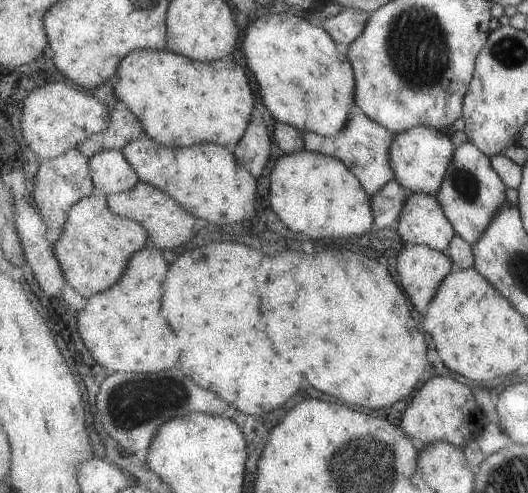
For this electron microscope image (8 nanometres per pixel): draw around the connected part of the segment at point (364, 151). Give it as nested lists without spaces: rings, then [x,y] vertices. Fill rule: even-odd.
[[[360,106],[353,108],[352,118],[340,136],[332,138],[316,134],[316,132],[308,132],[305,134],[305,139],[307,150],[336,156],[343,160],[348,168],[360,177],[371,197],[376,196],[382,188],[386,188],[390,182],[397,179],[396,170],[392,166],[392,144],[396,140],[396,133],[382,126],[377,120],[370,118]]]

